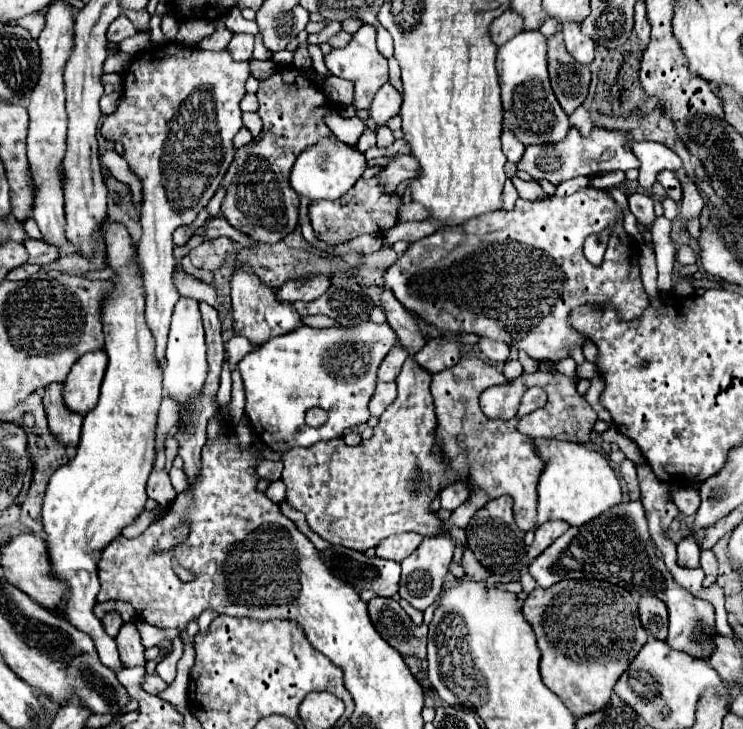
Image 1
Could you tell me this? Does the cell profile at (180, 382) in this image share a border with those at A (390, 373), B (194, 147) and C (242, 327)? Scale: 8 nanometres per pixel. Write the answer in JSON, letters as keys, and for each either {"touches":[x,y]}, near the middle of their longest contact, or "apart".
{"A":"apart","B":{"touches":[169,327]},"C":"apart"}

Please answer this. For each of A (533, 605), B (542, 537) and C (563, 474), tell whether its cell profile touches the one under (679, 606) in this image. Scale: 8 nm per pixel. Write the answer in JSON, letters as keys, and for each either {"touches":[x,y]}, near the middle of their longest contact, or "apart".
{"A":{"touches":[592,579]},"B":{"touches":[551,544]},"C":{"touches":[596,516]}}

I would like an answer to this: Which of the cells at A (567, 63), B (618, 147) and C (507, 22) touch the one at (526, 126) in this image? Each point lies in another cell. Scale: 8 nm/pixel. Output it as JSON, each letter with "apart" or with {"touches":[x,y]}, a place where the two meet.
{"A":{"touches":[550,80]},"B":{"touches":[550,142]},"C":{"touches":[511,38]}}

